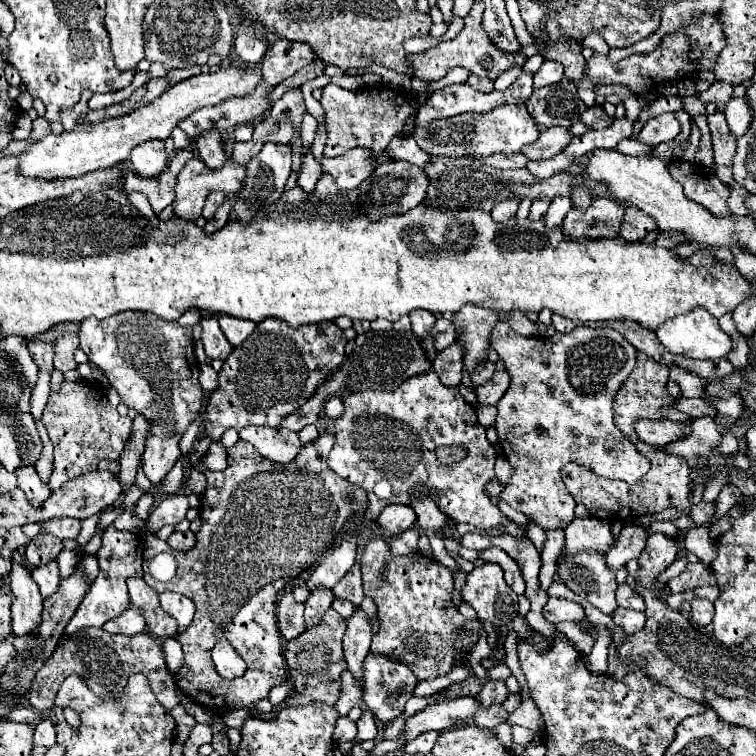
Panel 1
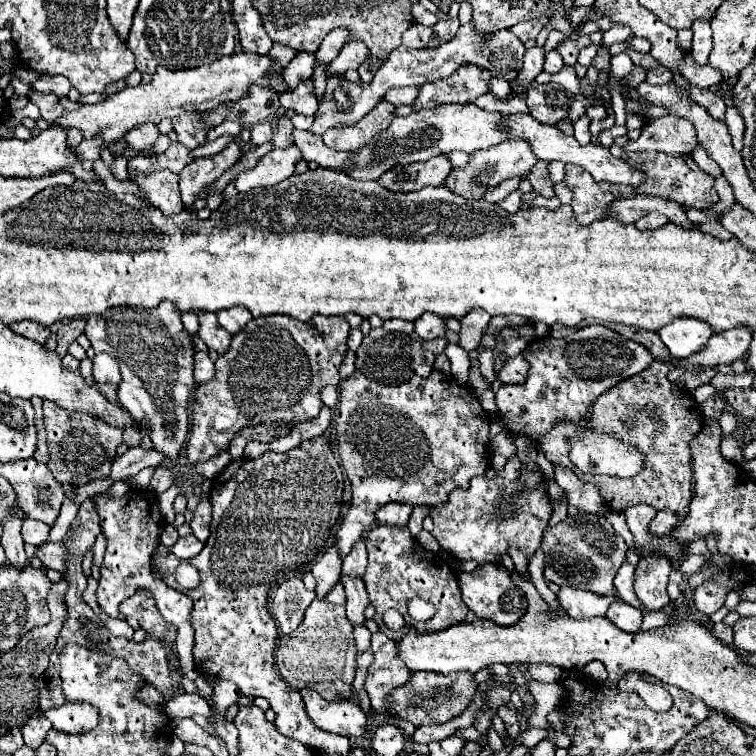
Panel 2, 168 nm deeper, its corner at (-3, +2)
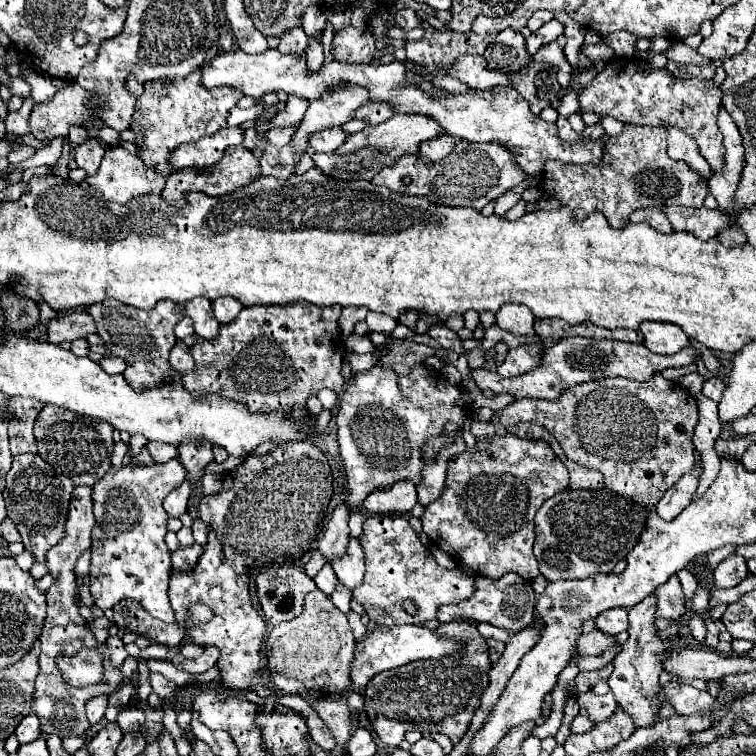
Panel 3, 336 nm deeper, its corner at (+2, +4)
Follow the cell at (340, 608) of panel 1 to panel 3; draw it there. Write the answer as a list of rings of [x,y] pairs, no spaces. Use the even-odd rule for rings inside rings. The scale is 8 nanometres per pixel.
[[[324,564],[324,568],[316,574],[314,582],[316,582],[316,586],[318,586],[324,594],[328,594],[328,596],[330,596],[330,594],[334,592],[334,588],[336,588],[338,578],[336,578],[336,574],[334,574],[332,566],[330,566],[330,564]]]

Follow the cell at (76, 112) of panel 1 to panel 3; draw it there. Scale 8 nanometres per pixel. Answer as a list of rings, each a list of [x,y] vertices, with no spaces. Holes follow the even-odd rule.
[[[10,78],[8,88],[12,90],[12,94],[16,94],[16,96],[20,96],[20,98],[30,96],[30,86],[28,86],[22,78]]]

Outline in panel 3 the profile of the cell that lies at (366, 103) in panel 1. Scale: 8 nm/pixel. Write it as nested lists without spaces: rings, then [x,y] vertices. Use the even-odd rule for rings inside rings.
[[[332,126],[332,128],[320,130],[318,134],[312,134],[312,136],[310,136],[310,146],[312,146],[316,152],[332,152],[332,150],[340,148],[344,140],[346,140],[344,130]]]

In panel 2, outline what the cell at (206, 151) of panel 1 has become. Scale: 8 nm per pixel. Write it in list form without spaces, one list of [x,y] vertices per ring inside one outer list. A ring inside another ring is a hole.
[[[231,142],[223,152],[195,160],[179,174],[179,190],[185,206],[191,206],[197,196],[203,194],[205,186],[213,184],[225,170],[229,170],[241,156],[241,148]]]

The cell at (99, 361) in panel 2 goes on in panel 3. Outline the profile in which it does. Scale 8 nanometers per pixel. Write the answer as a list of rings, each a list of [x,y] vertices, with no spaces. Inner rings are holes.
[[[106,356],[104,360],[100,360],[100,364],[110,374],[120,374],[120,372],[126,370],[126,360],[124,358],[118,358],[118,356]]]

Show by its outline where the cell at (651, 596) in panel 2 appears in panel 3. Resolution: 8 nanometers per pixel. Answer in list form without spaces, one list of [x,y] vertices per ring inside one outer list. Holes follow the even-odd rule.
[[[650,594],[638,606],[632,606],[628,610],[630,618],[630,638],[624,642],[624,650],[614,658],[614,672],[608,678],[610,692],[614,694],[618,706],[634,720],[636,728],[648,728],[658,722],[658,708],[662,708],[660,696],[660,682],[658,676],[662,672],[662,658],[666,650],[670,650],[670,644],[658,638],[654,628],[654,614],[656,614],[656,596]]]

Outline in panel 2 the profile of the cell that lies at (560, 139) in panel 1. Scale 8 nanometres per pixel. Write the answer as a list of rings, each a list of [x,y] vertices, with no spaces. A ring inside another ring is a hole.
[[[527,140],[503,142],[503,144],[497,144],[493,148],[475,152],[471,162],[465,168],[453,168],[451,170],[445,184],[457,194],[461,194],[469,200],[477,200],[485,192],[485,188],[493,188],[499,182],[503,182],[505,178],[511,178],[511,176],[523,176],[525,178],[535,162],[537,162],[537,156],[531,152],[531,146],[527,144]]]

